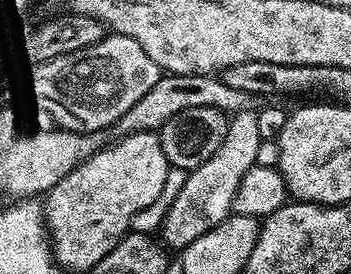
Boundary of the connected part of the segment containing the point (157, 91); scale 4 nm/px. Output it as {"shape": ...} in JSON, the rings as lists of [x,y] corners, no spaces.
{"shape":[[[169,73],[161,76],[154,87],[138,101],[130,111],[116,121],[110,133],[113,138],[121,139],[132,133],[154,133],[159,131],[164,124],[174,115],[186,111],[190,107],[214,107],[229,115],[240,113],[244,109],[252,109],[254,98],[246,91],[234,91],[234,87],[226,87],[226,83],[219,76],[199,73],[198,75],[182,75],[181,73]]]}

